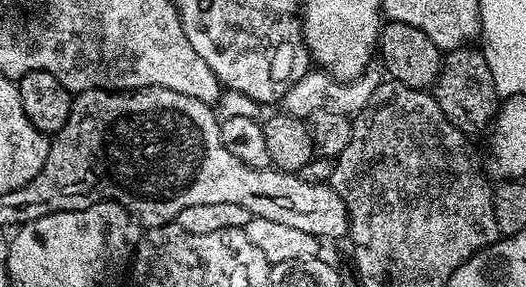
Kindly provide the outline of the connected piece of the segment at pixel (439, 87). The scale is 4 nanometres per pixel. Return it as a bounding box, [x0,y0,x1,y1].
[431,45,499,137]

